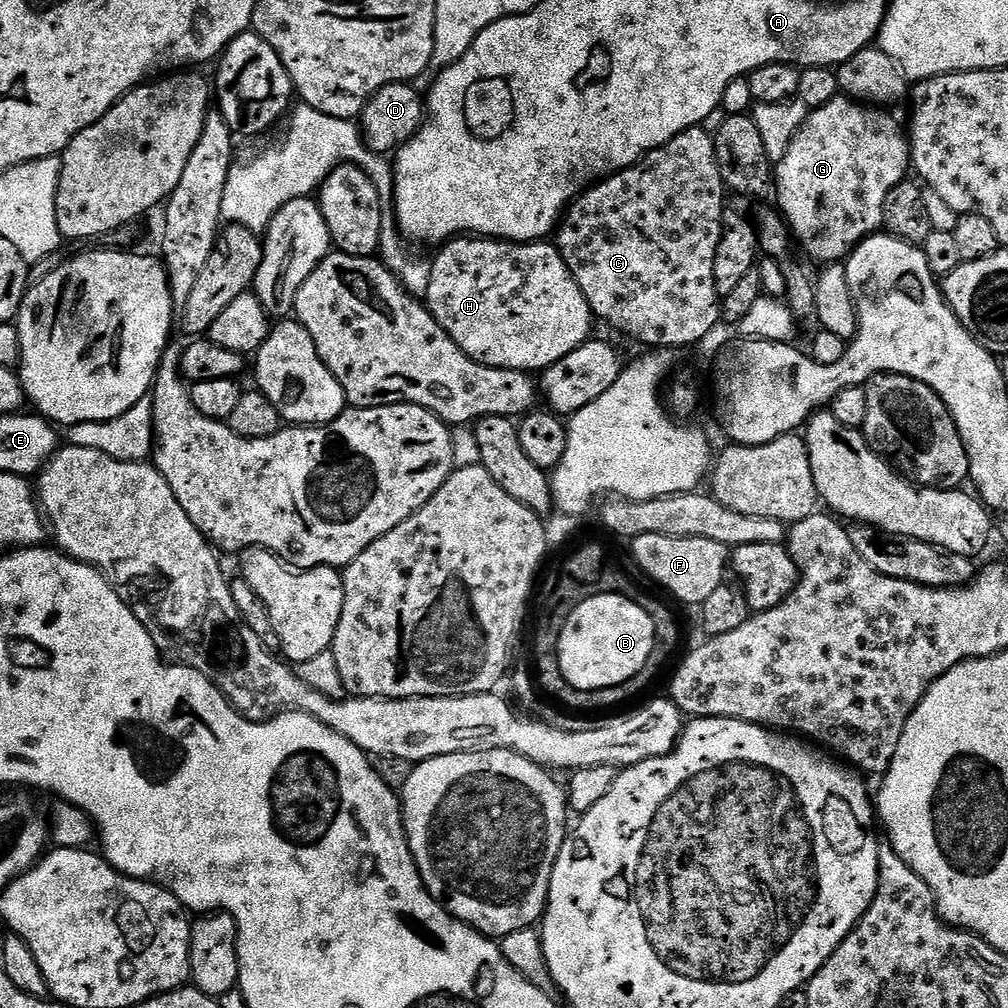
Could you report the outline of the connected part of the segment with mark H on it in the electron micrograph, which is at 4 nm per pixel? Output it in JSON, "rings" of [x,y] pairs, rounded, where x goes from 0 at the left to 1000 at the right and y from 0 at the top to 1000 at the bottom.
{"rings":[[[449,236],[436,247],[437,255],[428,259],[429,271],[427,272],[427,288],[423,295],[423,305],[428,310],[429,314],[446,331],[448,338],[464,352],[467,357],[474,358],[475,361],[481,361],[487,365],[505,365],[515,369],[525,371],[535,371],[541,365],[545,365],[550,359],[562,355],[573,343],[577,343],[588,332],[587,321],[589,314],[573,280],[565,272],[562,260],[556,255],[551,241],[548,240],[525,240],[523,242],[513,242],[511,240],[501,240],[487,236]]]}

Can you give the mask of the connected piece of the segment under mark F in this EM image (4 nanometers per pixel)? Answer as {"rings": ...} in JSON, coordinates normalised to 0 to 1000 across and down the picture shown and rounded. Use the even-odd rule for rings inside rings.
{"rings":[[[637,530],[626,533],[627,552],[631,560],[652,579],[660,583],[671,595],[679,599],[690,599],[696,601],[712,581],[720,577],[718,570],[724,567],[724,546],[716,538],[704,538],[704,534],[665,534],[661,530]]]}

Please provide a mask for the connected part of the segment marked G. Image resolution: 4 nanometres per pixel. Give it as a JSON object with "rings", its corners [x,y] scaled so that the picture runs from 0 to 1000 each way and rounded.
{"rings":[[[834,93],[829,95],[819,105],[805,108],[802,112],[802,120],[794,128],[794,132],[784,141],[784,149],[780,149],[780,157],[776,157],[768,167],[768,198],[771,198],[772,209],[778,215],[785,233],[798,241],[798,246],[810,258],[816,260],[833,260],[844,251],[845,247],[861,234],[870,233],[877,226],[877,205],[881,202],[883,188],[896,181],[903,171],[903,139],[893,128],[893,123],[885,115],[880,115],[880,110],[874,109],[869,105],[862,105],[857,101],[850,101],[841,95]]]}

